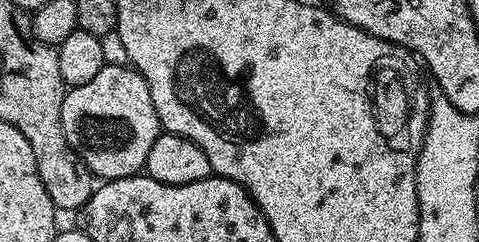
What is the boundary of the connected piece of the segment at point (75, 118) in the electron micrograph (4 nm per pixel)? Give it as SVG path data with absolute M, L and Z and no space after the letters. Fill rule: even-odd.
M105 65L88 83L67 88L66 98L60 111L60 123L64 127L64 135L68 143L80 155L80 159L90 168L95 178L115 181L121 177L133 177L141 174L146 168L148 151L152 151L152 143L156 143L160 126L156 107L152 107L152 95L148 91L148 83L137 69L130 65Z

